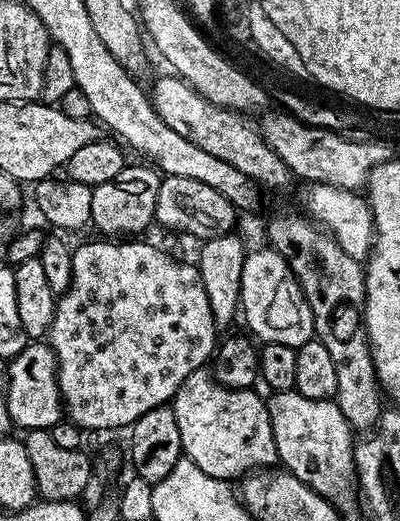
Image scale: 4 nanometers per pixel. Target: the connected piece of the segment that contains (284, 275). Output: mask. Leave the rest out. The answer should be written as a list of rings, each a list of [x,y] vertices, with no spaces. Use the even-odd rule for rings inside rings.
[[[262,246],[248,253],[243,262],[240,311],[245,312],[245,324],[258,341],[298,348],[314,339],[313,311],[283,254]]]

